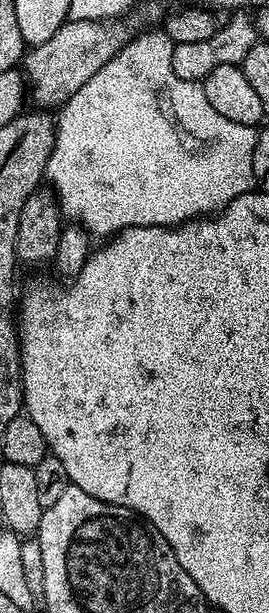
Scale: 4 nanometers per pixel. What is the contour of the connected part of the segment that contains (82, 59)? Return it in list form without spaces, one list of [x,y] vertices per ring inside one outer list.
[[[66,19],[47,39],[47,43],[39,43],[32,46],[23,57],[23,77],[31,90],[31,101],[33,97],[34,106],[42,110],[52,110],[54,107],[60,107],[66,101],[103,67],[115,54],[121,51],[122,45],[130,40],[131,32],[125,26],[126,22],[121,19],[111,21],[70,21]]]

